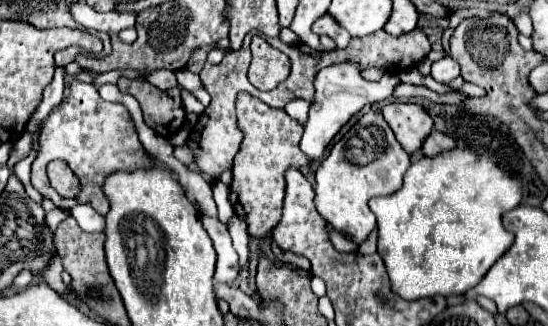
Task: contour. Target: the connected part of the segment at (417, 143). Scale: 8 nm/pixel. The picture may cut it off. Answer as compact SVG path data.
M389 103L381 109L381 115L407 153L421 149L425 137L433 129L433 119L415 103Z

